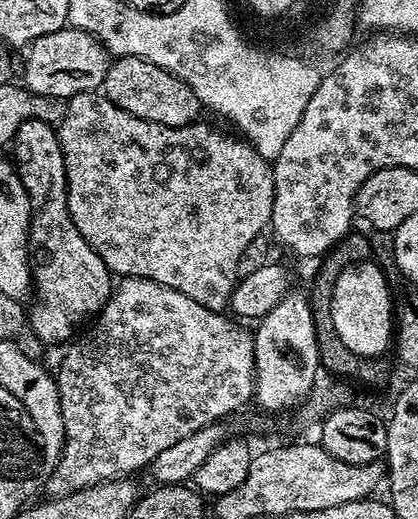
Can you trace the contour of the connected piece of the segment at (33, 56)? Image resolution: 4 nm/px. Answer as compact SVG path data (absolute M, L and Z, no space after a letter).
M69 25L56 33L44 33L44 37L29 44L26 53L26 68L20 71L21 82L32 93L64 100L85 91L98 91L105 84L112 62L100 40L79 27Z

